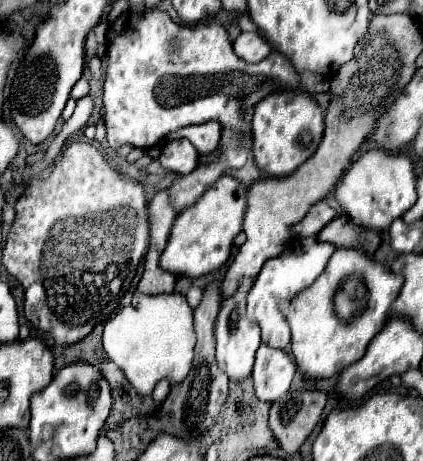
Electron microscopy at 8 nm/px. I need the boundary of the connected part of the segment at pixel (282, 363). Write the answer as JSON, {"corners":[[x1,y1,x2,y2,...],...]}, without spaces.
{"corners":[[261,344,251,374,257,398,261,402,279,400,283,394,289,392,295,370,295,360,287,352]]}

